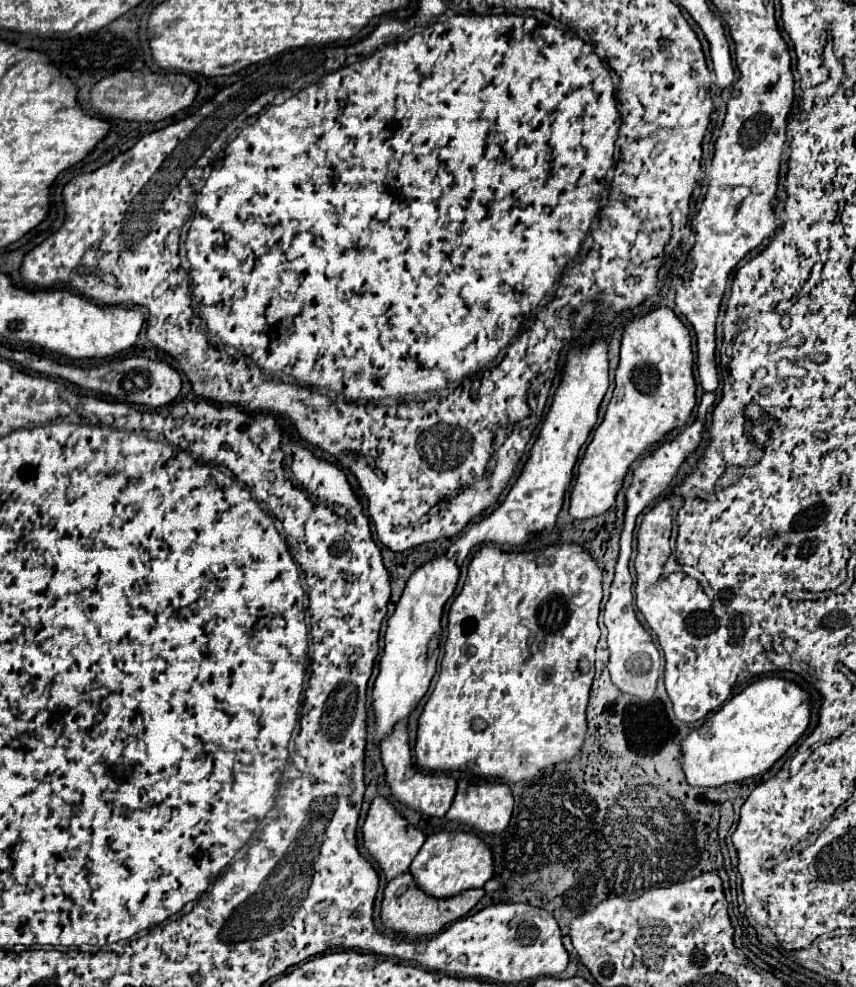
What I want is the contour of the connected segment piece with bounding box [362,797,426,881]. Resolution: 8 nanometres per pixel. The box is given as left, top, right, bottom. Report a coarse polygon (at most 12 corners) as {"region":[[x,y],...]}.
{"region":[[384,797],[372,801],[364,847],[388,881],[426,841]]}

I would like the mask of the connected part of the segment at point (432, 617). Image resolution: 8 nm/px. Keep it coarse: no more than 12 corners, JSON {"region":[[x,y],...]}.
{"region":[[444,555],[396,603],[372,691],[376,741],[436,673],[442,613],[460,577]]}

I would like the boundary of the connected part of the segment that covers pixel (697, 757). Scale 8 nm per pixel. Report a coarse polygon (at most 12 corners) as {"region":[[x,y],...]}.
{"region":[[764,677],[680,741],[688,785],[766,771],[802,737],[810,697]]}

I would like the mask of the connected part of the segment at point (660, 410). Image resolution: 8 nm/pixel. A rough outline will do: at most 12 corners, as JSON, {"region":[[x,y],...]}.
{"region":[[670,307],[626,323],[616,387],[570,515],[608,511],[628,467],[696,405]]}

